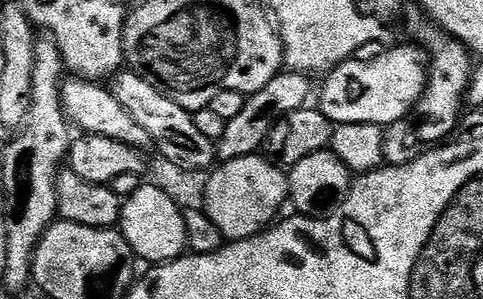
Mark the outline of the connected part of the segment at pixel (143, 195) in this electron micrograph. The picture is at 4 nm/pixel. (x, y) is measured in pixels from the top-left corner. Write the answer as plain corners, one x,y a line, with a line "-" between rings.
142,184
138,192
123,199
118,229
130,244
133,255
140,260
145,258
148,264
173,262
185,253
188,245
184,210
153,184

